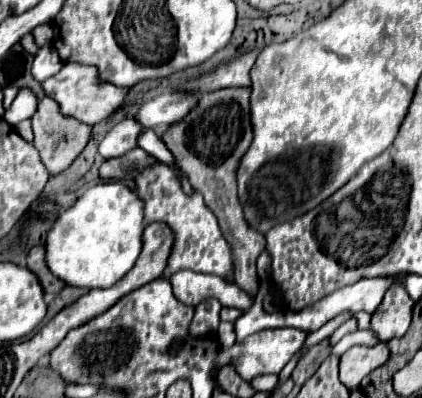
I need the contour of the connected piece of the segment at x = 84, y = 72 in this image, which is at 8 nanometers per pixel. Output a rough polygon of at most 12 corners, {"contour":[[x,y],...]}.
{"contour":[[64,63],[42,83],[66,115],[94,125],[130,93],[94,65]]}

